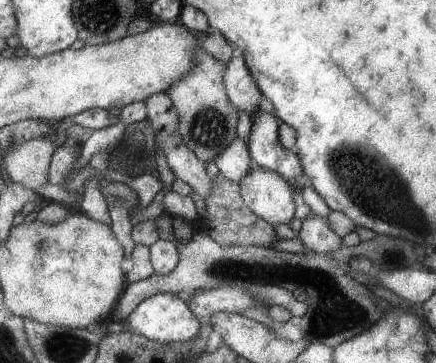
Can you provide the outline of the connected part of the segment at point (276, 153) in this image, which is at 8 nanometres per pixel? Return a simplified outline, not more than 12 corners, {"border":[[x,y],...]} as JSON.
{"border":[[269,107],[251,117],[254,166],[277,172],[303,190],[297,152],[282,147]]}

